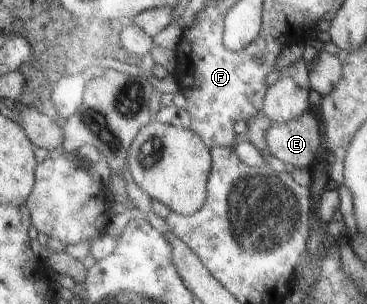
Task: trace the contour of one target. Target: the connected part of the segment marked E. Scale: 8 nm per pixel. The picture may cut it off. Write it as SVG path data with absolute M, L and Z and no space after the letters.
M300 114L284 124L274 124L266 132L268 150L289 169L312 169L320 159L321 130L314 116Z

